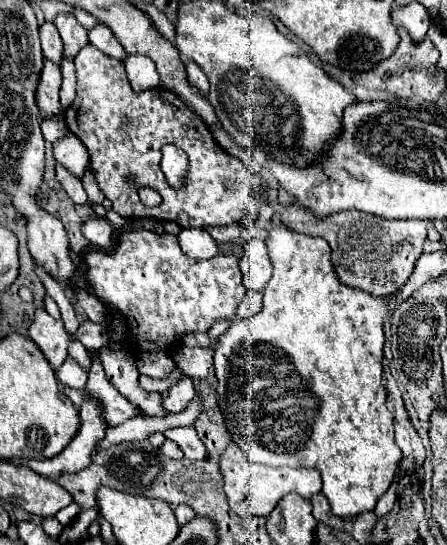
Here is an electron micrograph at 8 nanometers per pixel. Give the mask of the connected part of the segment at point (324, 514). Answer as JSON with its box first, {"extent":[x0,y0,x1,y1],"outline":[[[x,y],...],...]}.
{"extent":[310,493,344,529],"outline":[[[322,493],[314,495],[310,501],[312,501],[312,505],[314,505],[314,511],[312,511],[312,513],[314,513],[316,521],[320,521],[320,523],[324,523],[324,525],[332,525],[334,529],[342,529],[344,521],[340,521],[340,517],[336,517],[336,515],[330,511],[328,499],[324,499]]]}

